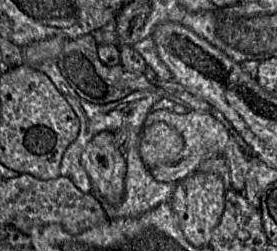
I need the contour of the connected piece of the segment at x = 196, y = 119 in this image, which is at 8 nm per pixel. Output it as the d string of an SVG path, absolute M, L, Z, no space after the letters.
M163 109L151 111L145 119L144 127L163 122L174 128L183 138L184 148L178 161L150 169L151 175L158 182L176 184L198 171L199 166L208 158L222 156L227 162L230 187L239 193L245 189L245 180L249 168L249 153L244 152L231 136L227 126L212 114L191 112L176 113Z

